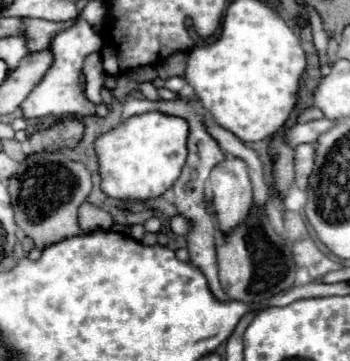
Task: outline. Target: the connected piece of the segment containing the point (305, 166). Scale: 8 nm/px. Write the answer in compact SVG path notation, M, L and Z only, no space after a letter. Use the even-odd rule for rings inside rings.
M300 144L296 146L296 184L298 188L308 186L308 176L314 168L314 156L316 156L316 146L314 144Z

